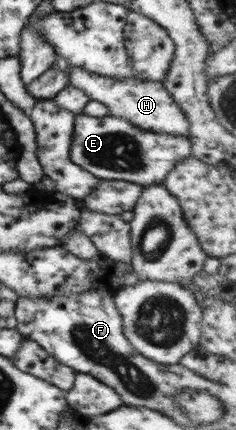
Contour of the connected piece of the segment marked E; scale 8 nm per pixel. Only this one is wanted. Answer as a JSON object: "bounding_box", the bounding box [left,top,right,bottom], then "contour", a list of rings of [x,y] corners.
{"bounding_box":[70,113,192,187],"contour":[[[82,113],[76,115],[70,159],[73,164],[80,166],[84,171],[90,172],[96,178],[123,180],[147,187],[148,185],[162,183],[166,178],[166,172],[170,172],[180,160],[192,156],[191,148],[192,142],[188,142],[188,139],[180,136],[147,132],[141,130],[140,127],[133,126],[129,121],[111,115],[97,118]]]}

